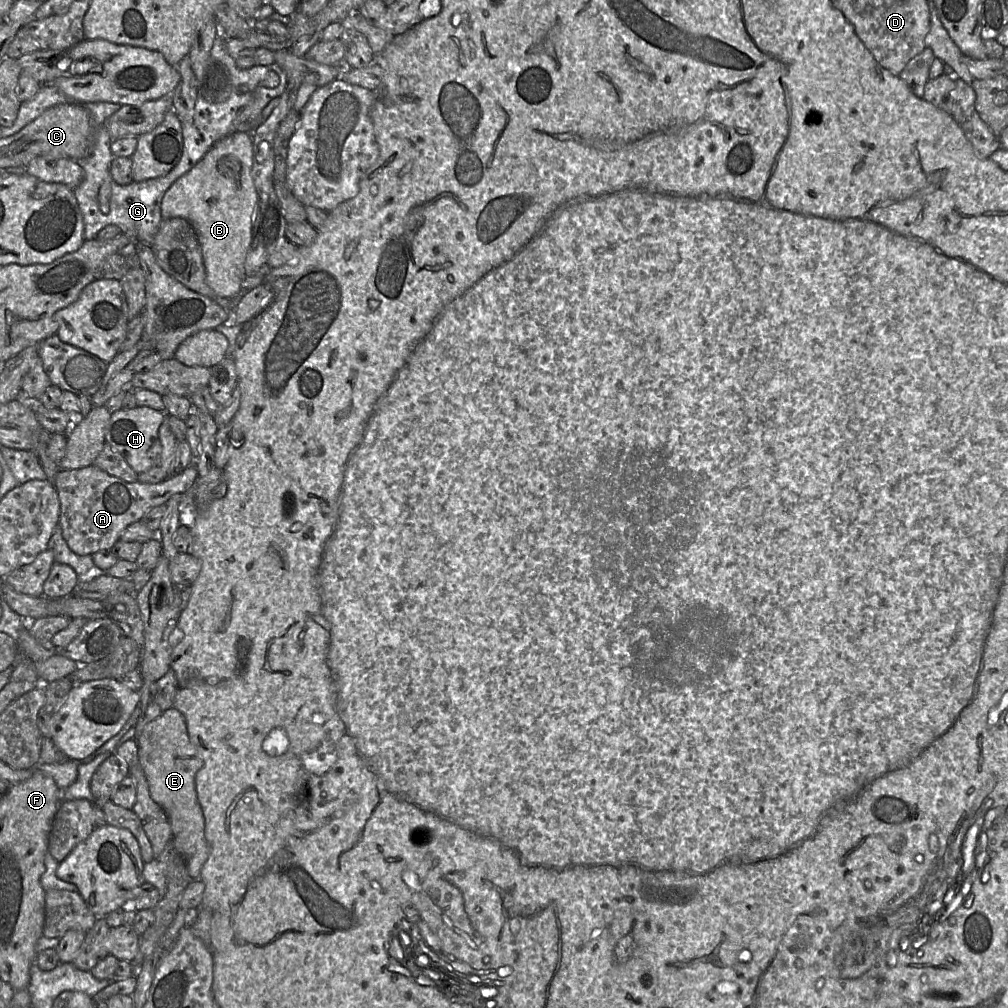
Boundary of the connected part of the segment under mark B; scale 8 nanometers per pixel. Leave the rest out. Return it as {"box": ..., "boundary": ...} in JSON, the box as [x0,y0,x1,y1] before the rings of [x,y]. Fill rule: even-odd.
{"box":[163,131,257,299],"boundary":[[[236,131],[218,140],[205,156],[165,192],[163,219],[181,217],[195,229],[201,246],[207,283],[218,299],[232,299],[245,279],[245,259],[252,240],[257,193],[251,176],[251,133]]]}

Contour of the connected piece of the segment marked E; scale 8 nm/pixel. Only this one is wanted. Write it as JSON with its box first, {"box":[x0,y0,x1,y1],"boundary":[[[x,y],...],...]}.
{"box":[136,708,209,879],"boundary":[[[170,708],[147,723],[136,738],[138,764],[141,766],[152,800],[167,815],[175,850],[184,859],[191,879],[198,879],[200,870],[209,855],[204,836],[204,817],[197,800],[195,775],[202,760],[188,737],[184,716]]]}

